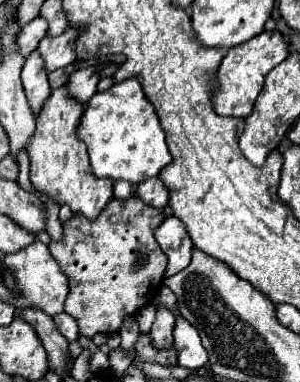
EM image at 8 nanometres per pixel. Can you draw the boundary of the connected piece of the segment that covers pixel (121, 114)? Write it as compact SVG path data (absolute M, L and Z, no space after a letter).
M136 78L116 82L112 88L92 96L80 120L78 136L88 146L90 166L98 178L140 184L142 180L158 176L160 170L172 162L158 114L150 100L146 100Z

